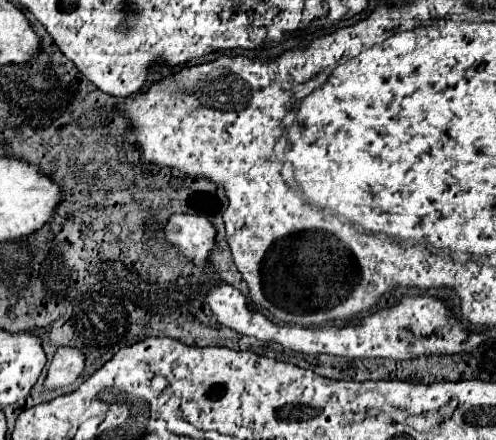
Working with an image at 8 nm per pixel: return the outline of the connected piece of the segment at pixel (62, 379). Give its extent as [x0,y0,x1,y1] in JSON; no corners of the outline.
[46,349,84,387]

